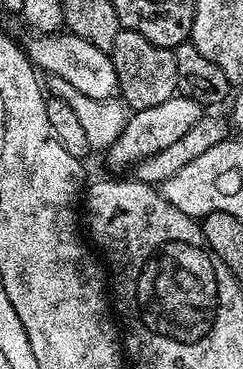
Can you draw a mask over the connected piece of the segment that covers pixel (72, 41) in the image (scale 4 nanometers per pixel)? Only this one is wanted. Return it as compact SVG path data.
M71 32L36 34L26 42L26 53L37 71L45 75L62 76L62 80L74 84L74 88L78 88L78 92L83 92L85 96L94 96L94 100L115 98L120 93L118 75L114 70L111 53L102 48L94 48L94 44L82 40L77 34Z

